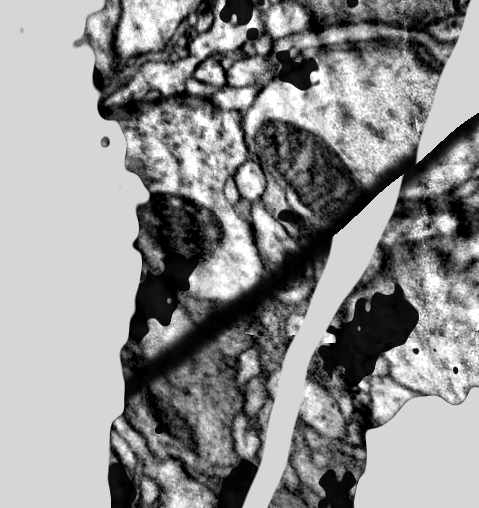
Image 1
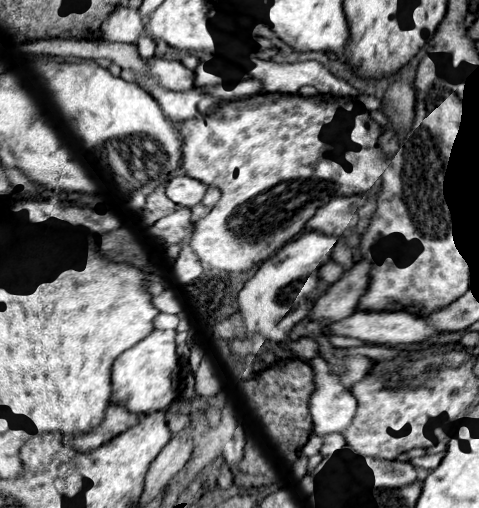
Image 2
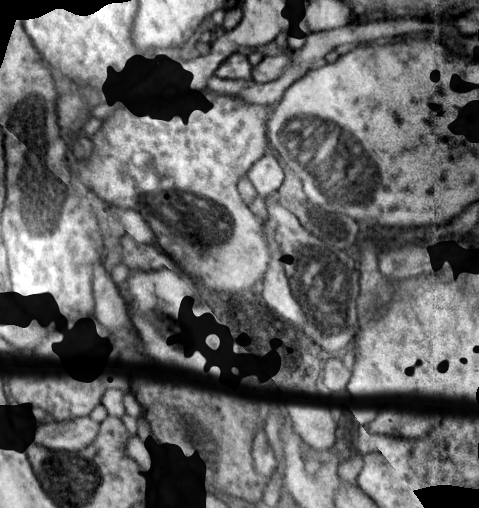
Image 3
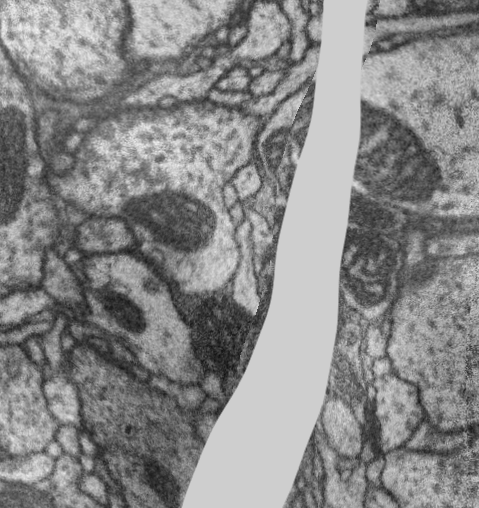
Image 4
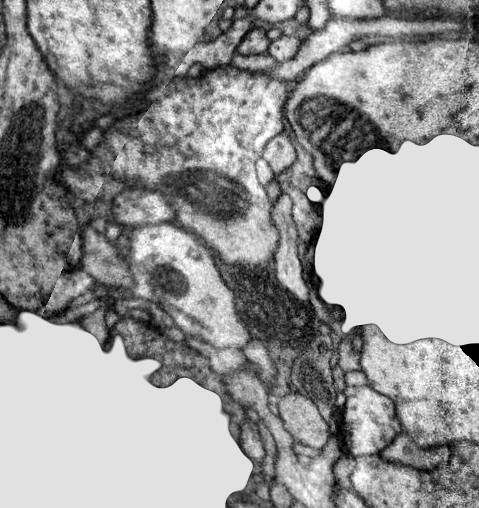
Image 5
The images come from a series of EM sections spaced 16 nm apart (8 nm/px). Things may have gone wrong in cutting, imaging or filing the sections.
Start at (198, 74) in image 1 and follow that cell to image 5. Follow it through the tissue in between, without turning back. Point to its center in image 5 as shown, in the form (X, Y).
(256, 42)

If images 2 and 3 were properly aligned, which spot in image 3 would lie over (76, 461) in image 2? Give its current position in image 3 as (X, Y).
(429, 444)

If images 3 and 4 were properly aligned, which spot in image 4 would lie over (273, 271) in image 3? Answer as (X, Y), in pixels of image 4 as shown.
(243, 271)

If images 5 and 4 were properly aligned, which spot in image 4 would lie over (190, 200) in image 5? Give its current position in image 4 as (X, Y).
(153, 226)

